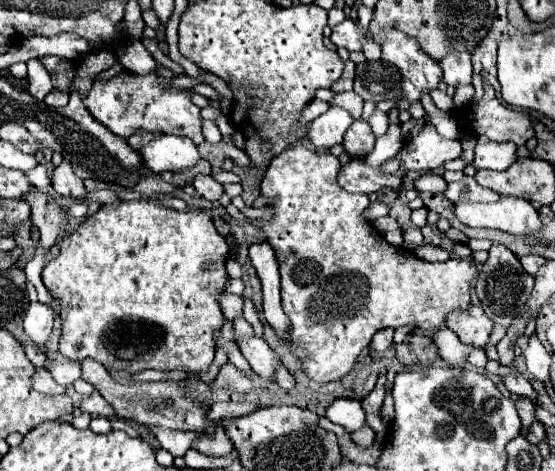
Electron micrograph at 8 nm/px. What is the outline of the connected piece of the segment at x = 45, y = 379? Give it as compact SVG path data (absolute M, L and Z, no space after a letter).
M38 368L36 370L36 376L32 378L32 384L38 392L42 394L50 394L50 396L56 396L56 394L64 394L64 386L60 386L46 368Z

